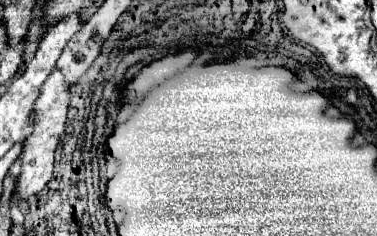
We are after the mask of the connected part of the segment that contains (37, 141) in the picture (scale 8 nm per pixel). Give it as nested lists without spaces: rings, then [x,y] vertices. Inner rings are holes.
[[[52,72],[48,76],[48,80],[42,86],[42,92],[36,100],[36,128],[34,134],[30,138],[24,140],[24,152],[22,152],[22,172],[18,178],[18,190],[16,196],[20,200],[28,200],[30,196],[38,194],[40,190],[44,190],[44,186],[48,184],[48,180],[52,178],[52,170],[54,170],[54,152],[60,144],[60,138],[64,134],[66,128],[66,112],[70,106],[70,88],[64,82],[64,78],[60,76],[60,72]]]

